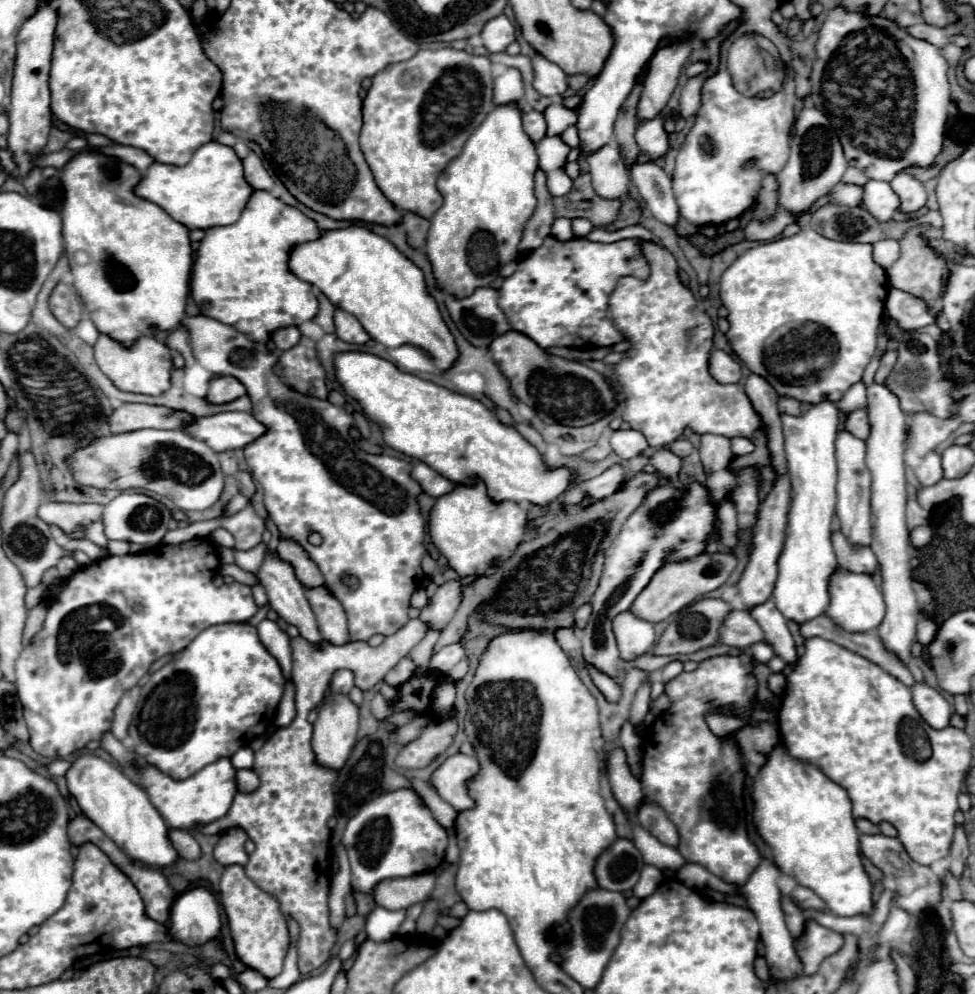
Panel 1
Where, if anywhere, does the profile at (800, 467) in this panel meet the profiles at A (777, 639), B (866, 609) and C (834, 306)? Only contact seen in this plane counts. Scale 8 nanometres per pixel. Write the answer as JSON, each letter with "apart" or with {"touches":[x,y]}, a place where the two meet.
{"A":{"touches":[778,609]},"B":{"touches":[829,588]},"C":{"touches":[821,398]}}

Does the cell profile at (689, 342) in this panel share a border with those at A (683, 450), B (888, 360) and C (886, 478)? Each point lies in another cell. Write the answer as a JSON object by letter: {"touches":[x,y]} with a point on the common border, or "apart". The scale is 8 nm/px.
{"A":{"touches":[675,440]},"B":"apart","C":"apart"}

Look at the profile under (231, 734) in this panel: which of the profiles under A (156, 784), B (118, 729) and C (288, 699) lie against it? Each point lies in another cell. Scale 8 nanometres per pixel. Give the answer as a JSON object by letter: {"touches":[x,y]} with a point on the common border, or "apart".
{"A":{"touches":[183,778]},"B":{"touches":[133,711]},"C":{"touches":[279,702]}}

